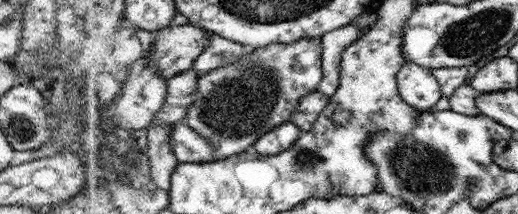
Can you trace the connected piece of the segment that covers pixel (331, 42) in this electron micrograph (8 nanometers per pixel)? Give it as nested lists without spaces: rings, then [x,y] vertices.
[[[351,23],[346,27],[335,29],[322,38],[325,47],[325,71],[323,82],[320,84],[320,90],[325,96],[329,96],[331,99],[335,96],[341,78],[342,54],[345,51],[345,47],[359,39],[359,36],[365,32],[367,30],[359,30],[357,26],[353,26],[353,23]]]

